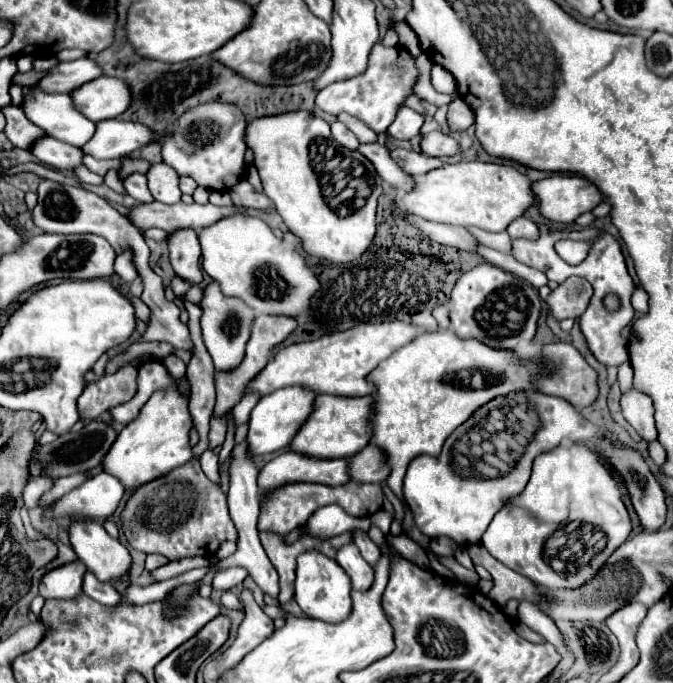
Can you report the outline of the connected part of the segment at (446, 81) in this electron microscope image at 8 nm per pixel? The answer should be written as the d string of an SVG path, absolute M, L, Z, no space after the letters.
M433 64L433 68L431 68L431 84L433 84L433 88L435 88L437 92L457 96L457 92L455 92L455 78L453 78L451 72L447 72L443 66Z

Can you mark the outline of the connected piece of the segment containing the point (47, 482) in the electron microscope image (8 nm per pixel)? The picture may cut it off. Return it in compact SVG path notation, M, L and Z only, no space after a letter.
M39 463L43 474L39 478L35 478L33 482L29 482L29 486L25 488L25 494L23 494L23 500L25 500L25 506L27 508L35 508L39 506L39 500L41 496L53 488L53 482L45 474L45 469L41 463Z

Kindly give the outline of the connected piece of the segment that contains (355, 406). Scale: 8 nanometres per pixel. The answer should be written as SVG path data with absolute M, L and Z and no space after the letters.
M331 394L317 396L311 416L291 442L293 452L301 452L313 458L349 458L361 452L371 442L373 436L371 410L373 410L373 396L361 398L331 396Z

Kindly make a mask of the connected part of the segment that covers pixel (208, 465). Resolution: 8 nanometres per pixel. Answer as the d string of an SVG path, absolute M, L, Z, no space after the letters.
M205 450L205 452L201 454L201 468L203 468L203 472L205 472L213 482L217 482L217 484L219 484L217 456L215 456L215 452L213 452L213 450Z

